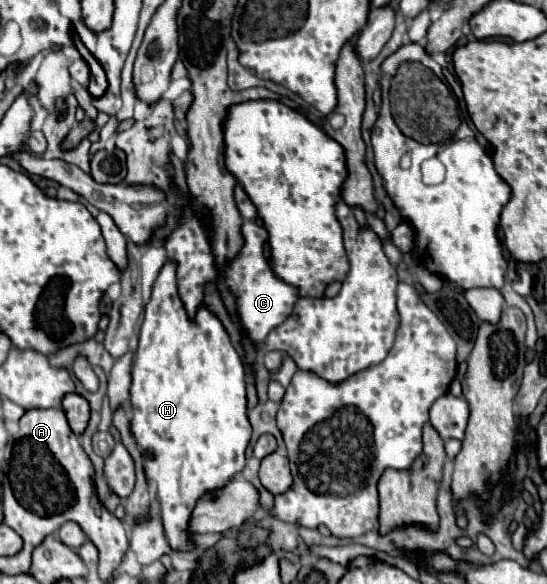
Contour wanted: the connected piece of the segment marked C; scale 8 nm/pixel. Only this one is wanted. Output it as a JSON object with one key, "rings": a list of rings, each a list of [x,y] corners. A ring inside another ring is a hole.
{"rings":[[[247,220],[243,224],[243,238],[245,238],[245,246],[239,252],[239,256],[231,264],[227,264],[223,272],[223,280],[237,298],[237,312],[241,316],[239,326],[247,330],[249,338],[261,348],[267,334],[287,320],[299,296],[297,296],[297,288],[285,284],[271,272],[269,262],[263,256],[263,244],[267,240],[267,230],[263,226],[257,226],[253,220]]]}

